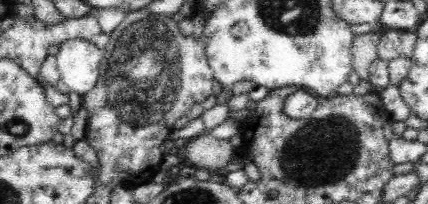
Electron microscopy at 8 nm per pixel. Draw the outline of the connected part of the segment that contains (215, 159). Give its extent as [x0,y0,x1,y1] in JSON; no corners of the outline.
[181,132,235,172]

